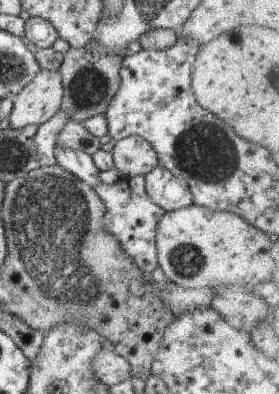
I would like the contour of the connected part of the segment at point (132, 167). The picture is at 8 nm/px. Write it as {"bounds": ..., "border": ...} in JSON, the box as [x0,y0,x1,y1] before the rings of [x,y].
{"bounds":[112,134,159,178],"border":[[[136,134],[116,140],[112,153],[114,165],[126,178],[145,176],[159,165],[152,144]]]}

